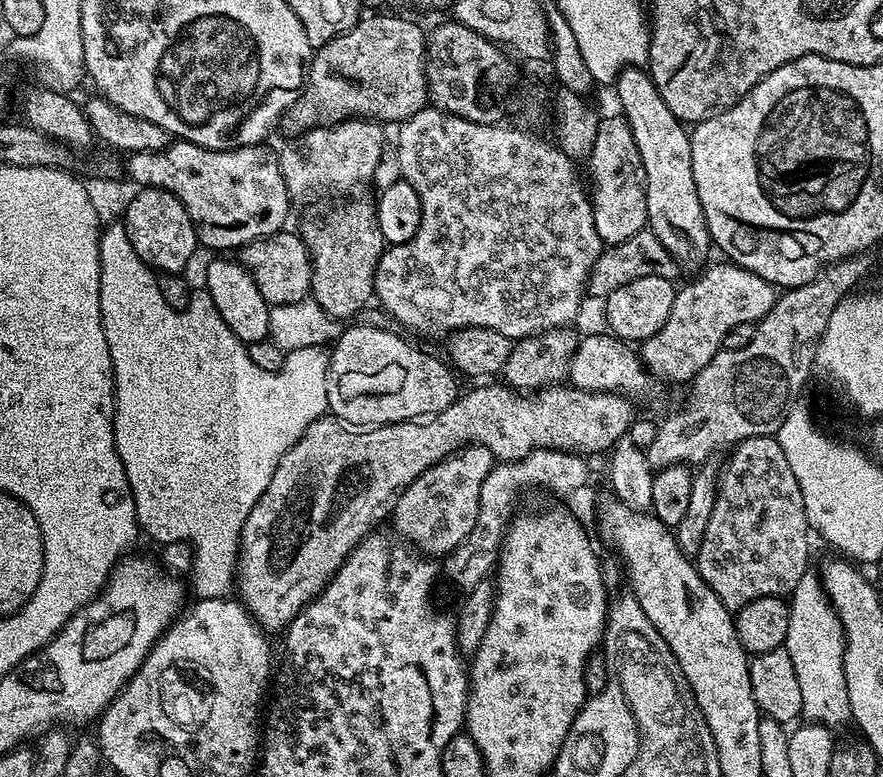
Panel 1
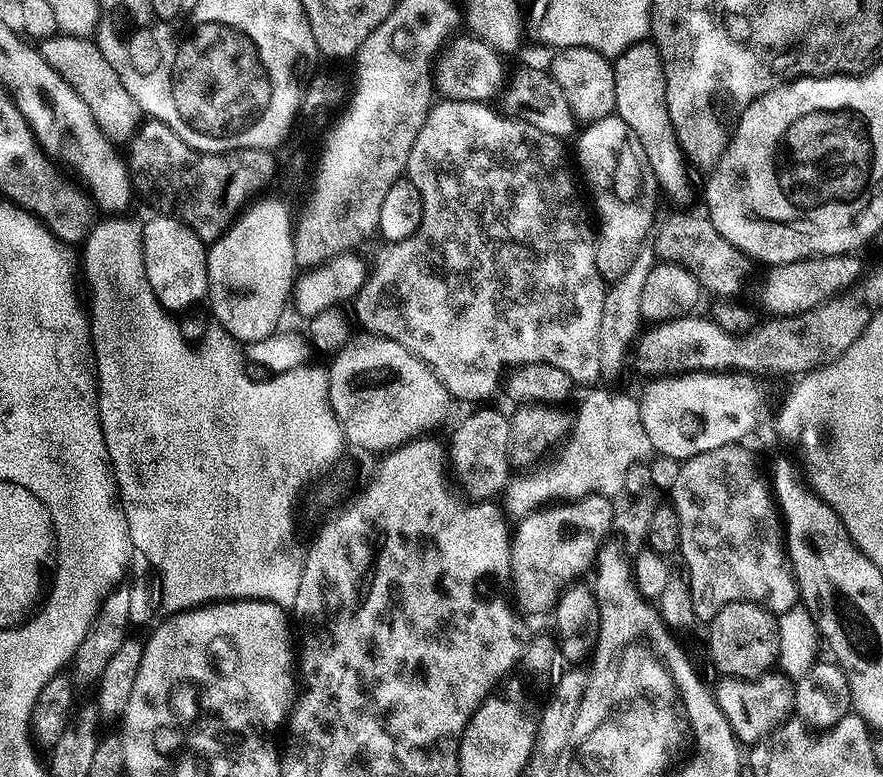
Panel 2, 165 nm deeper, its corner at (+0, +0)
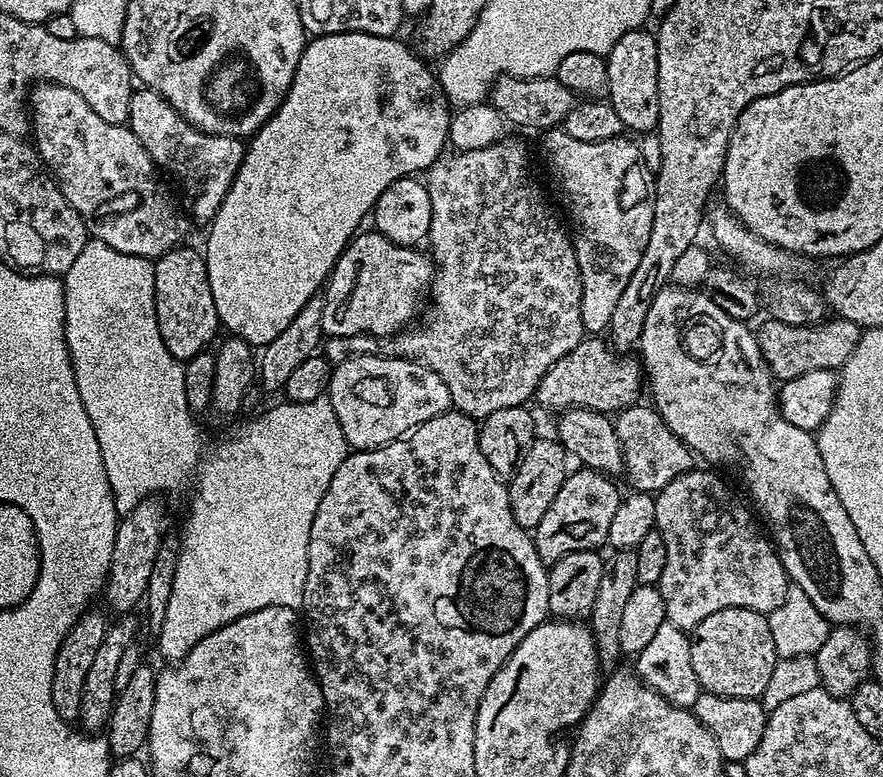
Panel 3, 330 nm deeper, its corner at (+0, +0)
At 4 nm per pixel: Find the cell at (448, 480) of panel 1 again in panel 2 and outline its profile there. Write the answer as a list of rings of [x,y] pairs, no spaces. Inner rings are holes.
[[[488,406],[477,407],[480,408],[477,412],[470,413],[453,430],[452,441],[447,441],[446,444],[446,460],[450,465],[451,475],[452,472],[456,475],[461,488],[459,491],[472,502],[488,502],[499,497],[508,487],[510,479],[508,416],[496,408],[484,407]]]

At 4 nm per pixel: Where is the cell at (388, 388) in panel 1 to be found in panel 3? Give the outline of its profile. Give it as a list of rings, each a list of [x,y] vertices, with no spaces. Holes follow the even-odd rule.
[[[358,356],[344,358],[333,367],[332,378],[326,389],[328,401],[334,406],[334,414],[342,426],[344,440],[352,450],[381,448],[392,440],[399,440],[405,434],[425,424],[430,418],[449,411],[452,408],[450,390],[446,390],[446,382],[434,374],[424,364],[415,360],[401,360],[386,356]]]

